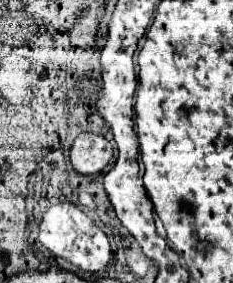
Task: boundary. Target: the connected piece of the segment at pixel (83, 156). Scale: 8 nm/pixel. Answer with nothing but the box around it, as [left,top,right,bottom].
[69,132,113,174]

